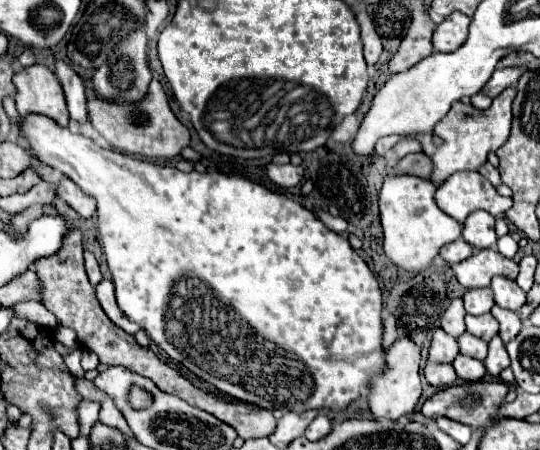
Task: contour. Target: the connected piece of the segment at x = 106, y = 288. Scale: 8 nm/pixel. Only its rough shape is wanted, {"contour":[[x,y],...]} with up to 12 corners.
{"contour":[[112,280],[96,286],[102,310],[124,332],[136,334],[140,326],[118,308]]}

